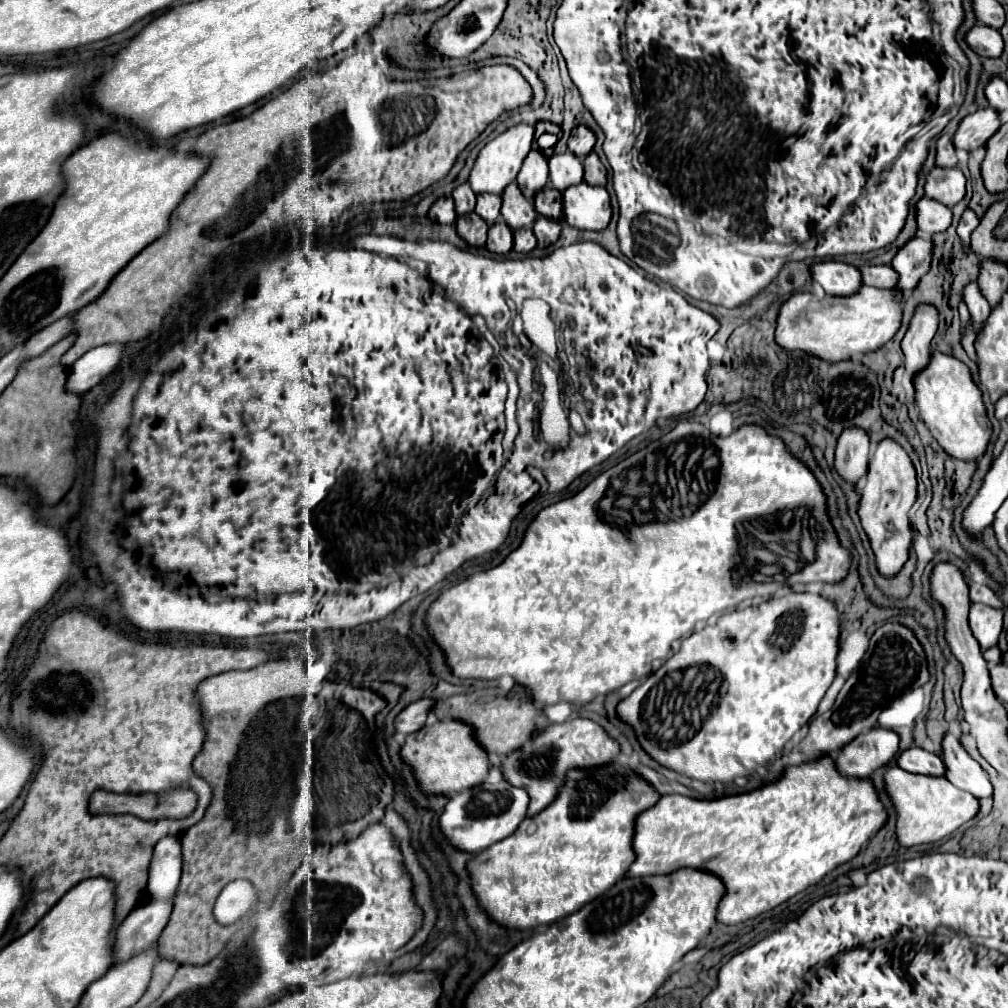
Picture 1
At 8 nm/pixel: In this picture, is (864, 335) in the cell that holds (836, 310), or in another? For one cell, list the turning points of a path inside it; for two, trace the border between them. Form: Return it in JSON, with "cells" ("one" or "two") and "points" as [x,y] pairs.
{"cells":"one","points":[[857,319]]}

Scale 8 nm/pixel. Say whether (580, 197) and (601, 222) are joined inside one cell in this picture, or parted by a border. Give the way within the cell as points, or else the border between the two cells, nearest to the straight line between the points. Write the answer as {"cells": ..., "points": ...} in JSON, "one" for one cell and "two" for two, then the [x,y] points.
{"cells":"one","points":[[588,210]]}

